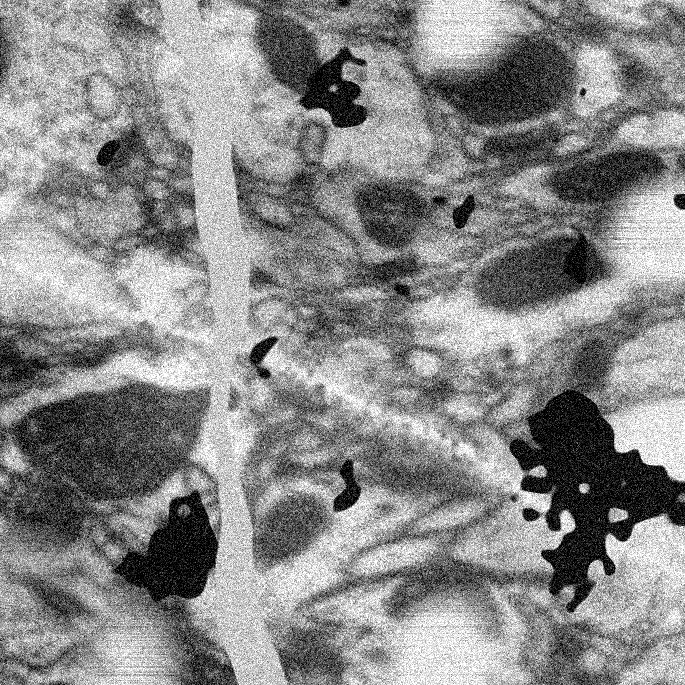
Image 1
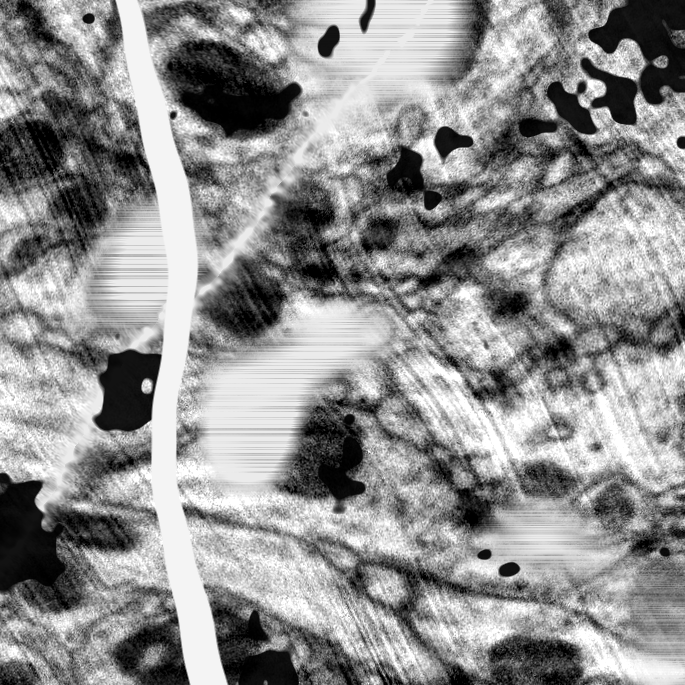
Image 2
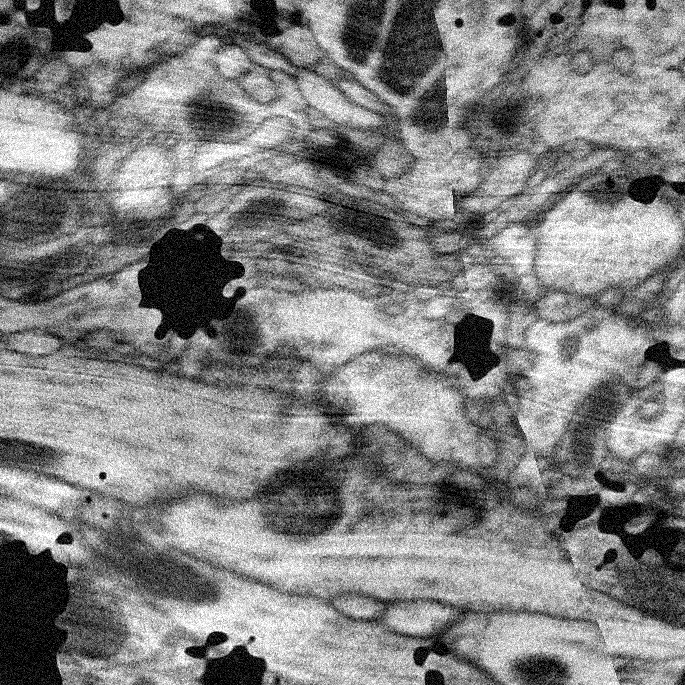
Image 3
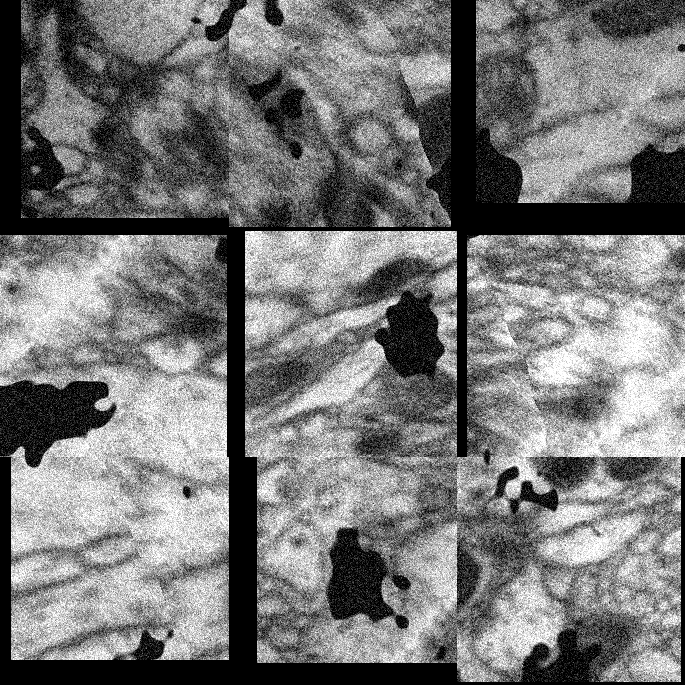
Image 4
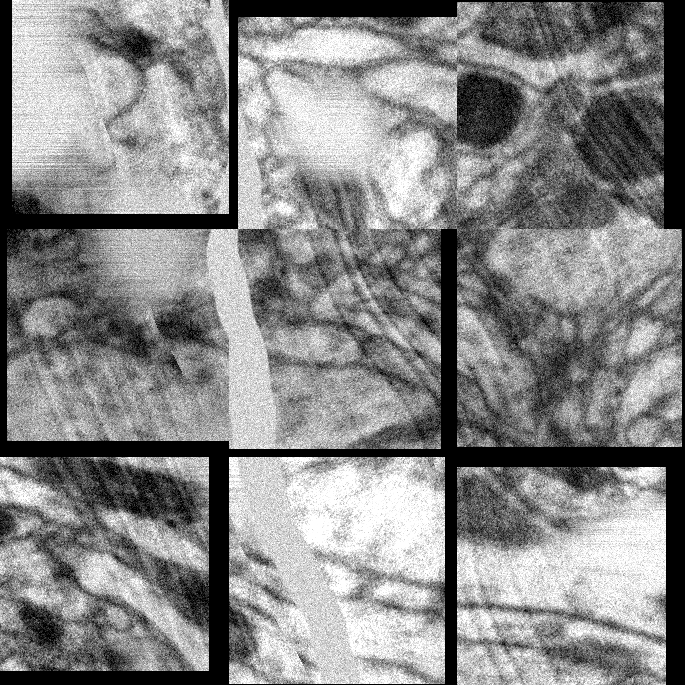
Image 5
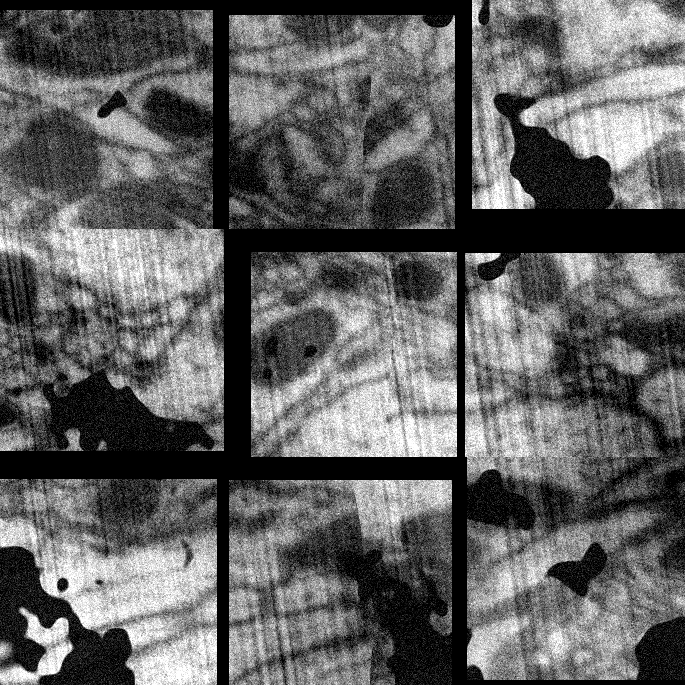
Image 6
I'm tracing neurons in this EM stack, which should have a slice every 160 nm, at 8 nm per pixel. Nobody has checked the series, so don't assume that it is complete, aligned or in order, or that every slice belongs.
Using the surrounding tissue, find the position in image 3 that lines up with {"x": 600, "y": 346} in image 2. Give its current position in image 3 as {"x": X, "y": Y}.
{"x": 580, "y": 314}

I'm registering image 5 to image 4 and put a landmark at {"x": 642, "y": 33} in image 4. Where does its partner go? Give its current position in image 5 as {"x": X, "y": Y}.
{"x": 510, "y": 545}

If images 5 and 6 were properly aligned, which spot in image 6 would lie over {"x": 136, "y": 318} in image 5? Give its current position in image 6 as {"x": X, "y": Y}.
{"x": 543, "y": 356}

